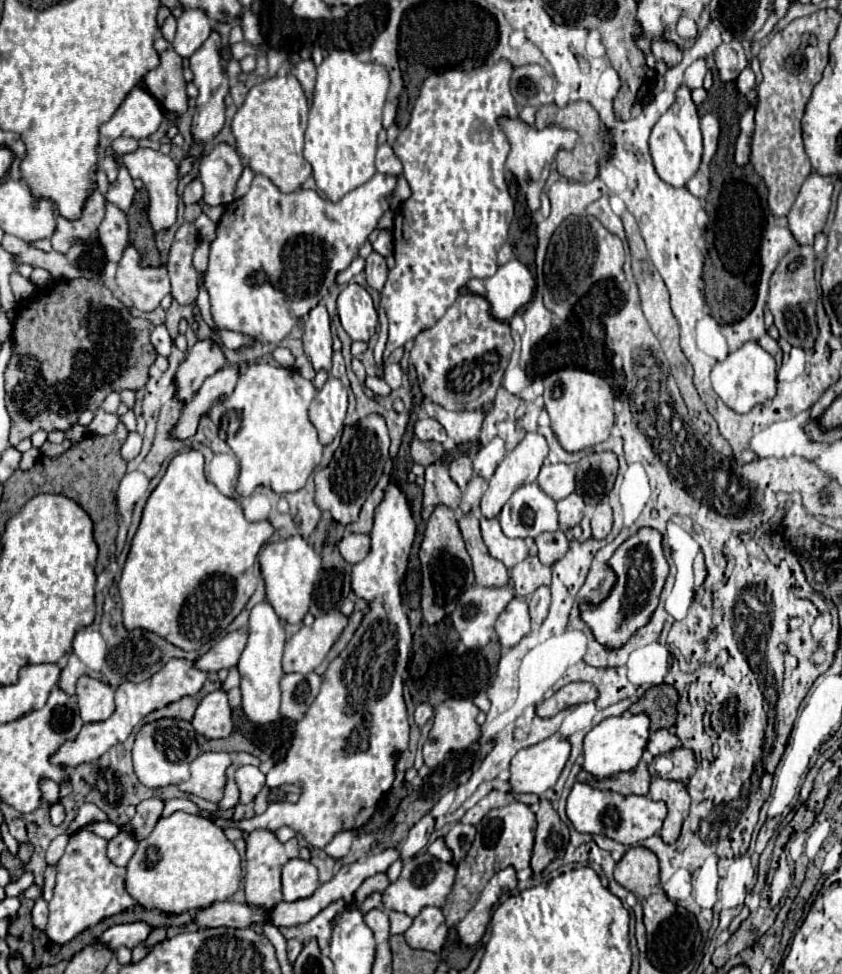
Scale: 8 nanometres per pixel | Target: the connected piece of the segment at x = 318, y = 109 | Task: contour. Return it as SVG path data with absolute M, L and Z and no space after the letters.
M331 50L317 68L317 84L305 130L305 160L313 166L317 188L321 188L331 202L365 184L377 172L375 150L387 90L387 70L377 64L359 62L353 52Z

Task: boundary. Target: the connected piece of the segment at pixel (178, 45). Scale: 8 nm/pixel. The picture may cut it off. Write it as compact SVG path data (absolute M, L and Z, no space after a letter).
M185 10L177 20L177 34L173 48L179 56L191 58L211 34L211 20L201 10Z

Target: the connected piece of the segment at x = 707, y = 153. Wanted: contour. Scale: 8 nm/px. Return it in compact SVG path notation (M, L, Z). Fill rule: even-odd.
M705 114L701 118L701 132L703 132L703 166L709 166L719 140L719 120L715 114Z

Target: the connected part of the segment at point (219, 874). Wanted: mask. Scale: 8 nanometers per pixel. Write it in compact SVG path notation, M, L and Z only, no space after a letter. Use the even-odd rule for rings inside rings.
M175 812L169 818L159 818L153 832L139 842L137 852L127 864L127 892L145 908L161 910L167 914L181 914L187 910L209 908L215 902L229 900L241 882L241 864L235 846L225 838L223 830L211 820L187 812Z

